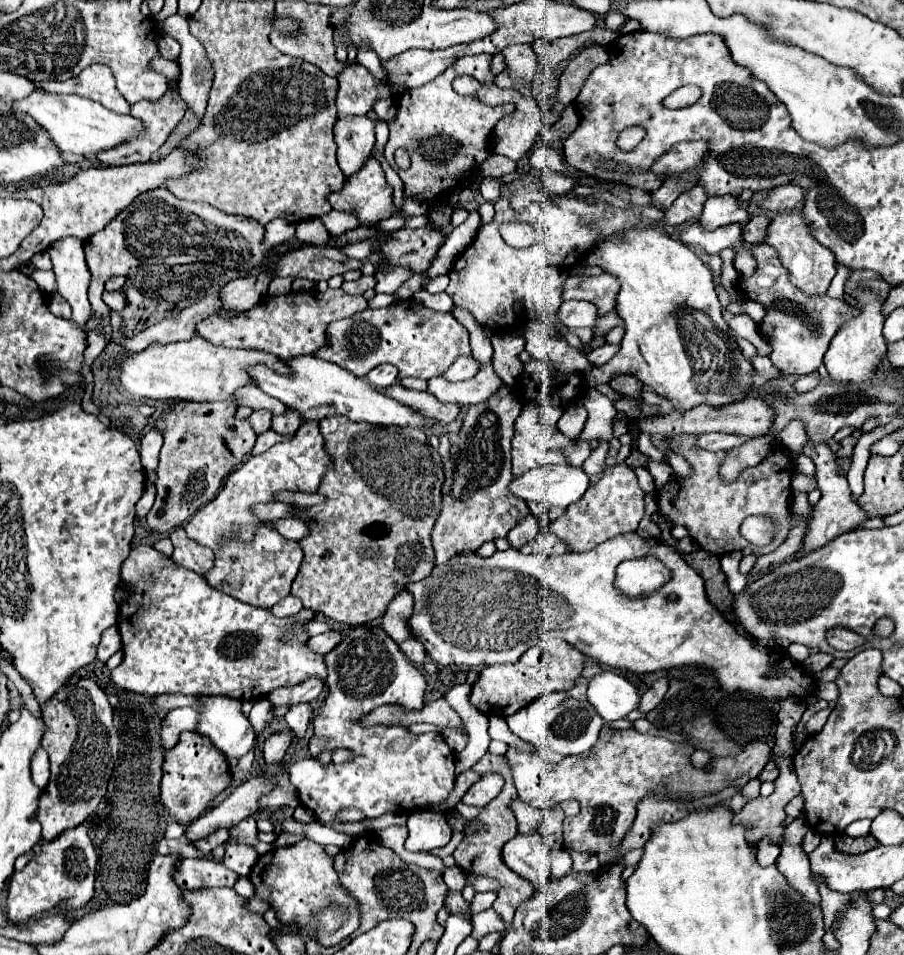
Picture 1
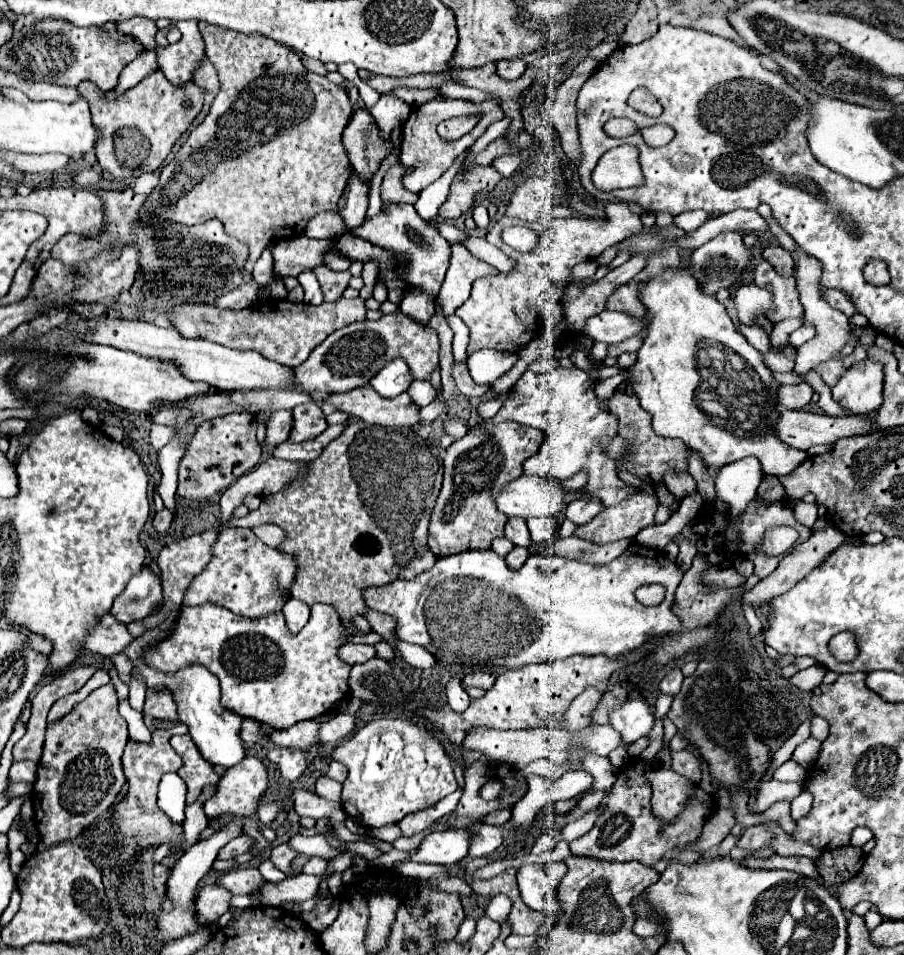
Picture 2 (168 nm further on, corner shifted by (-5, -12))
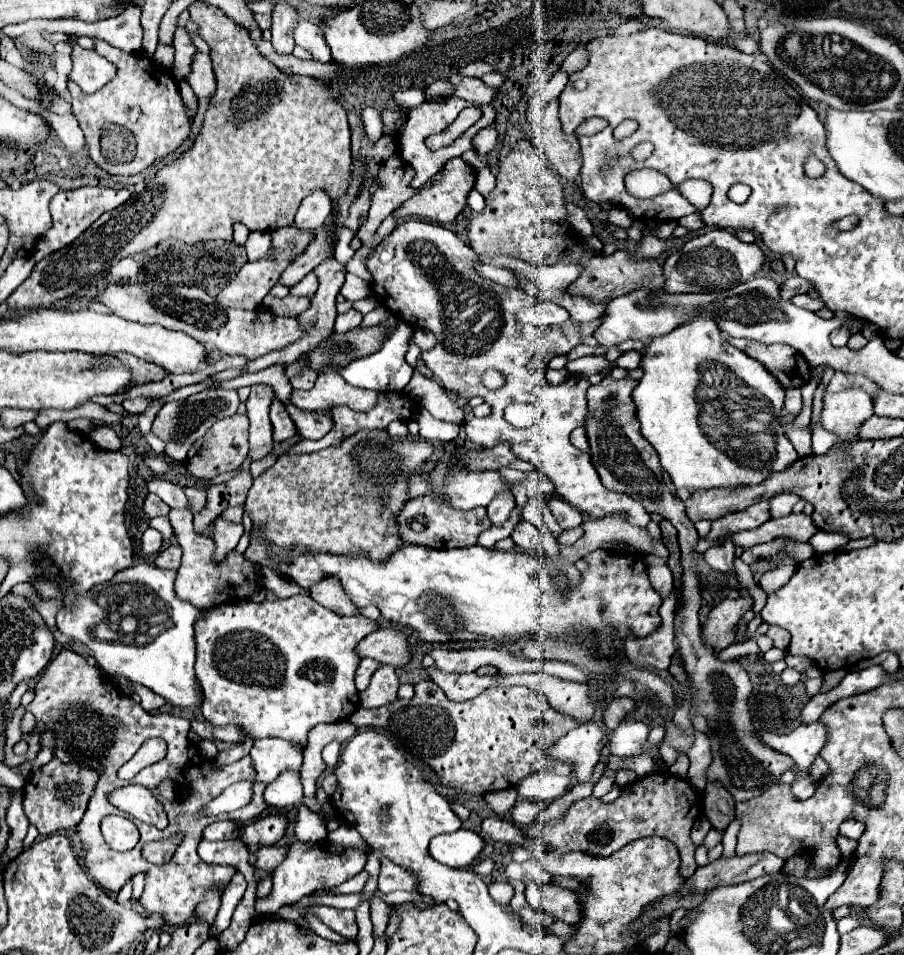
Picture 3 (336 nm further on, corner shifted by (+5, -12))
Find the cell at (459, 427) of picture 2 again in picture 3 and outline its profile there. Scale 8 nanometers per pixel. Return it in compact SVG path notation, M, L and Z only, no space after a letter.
M414 372L404 394L408 394L414 400L420 400L434 418L454 422L458 426L464 424L464 412L456 406L456 402L438 386L438 382L424 378L420 372Z

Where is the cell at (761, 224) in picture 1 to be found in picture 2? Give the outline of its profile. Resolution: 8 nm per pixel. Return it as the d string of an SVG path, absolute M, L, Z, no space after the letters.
M764 246L762 248L764 260L772 264L772 268L782 276L794 276L794 258L782 246Z

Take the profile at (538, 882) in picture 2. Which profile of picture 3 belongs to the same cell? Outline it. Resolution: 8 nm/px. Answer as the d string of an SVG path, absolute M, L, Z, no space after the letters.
M528 880L524 884L526 884L526 898L532 908L542 910L542 912L554 916L556 920L562 920L568 924L576 924L580 920L580 904L572 890L560 888L554 882L540 886L540 884Z

